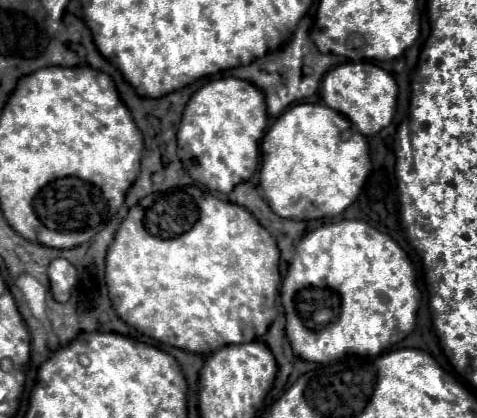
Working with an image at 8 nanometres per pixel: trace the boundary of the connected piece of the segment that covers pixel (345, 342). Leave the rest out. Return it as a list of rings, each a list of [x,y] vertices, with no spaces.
[[[342,220],[324,224],[308,232],[296,246],[292,264],[284,280],[324,280],[328,290],[340,294],[340,314],[328,330],[308,330],[300,326],[300,314],[292,302],[282,302],[286,312],[286,336],[294,354],[308,362],[326,364],[344,354],[378,356],[392,344],[404,340],[414,324],[420,292],[406,252],[380,230],[362,220]]]

